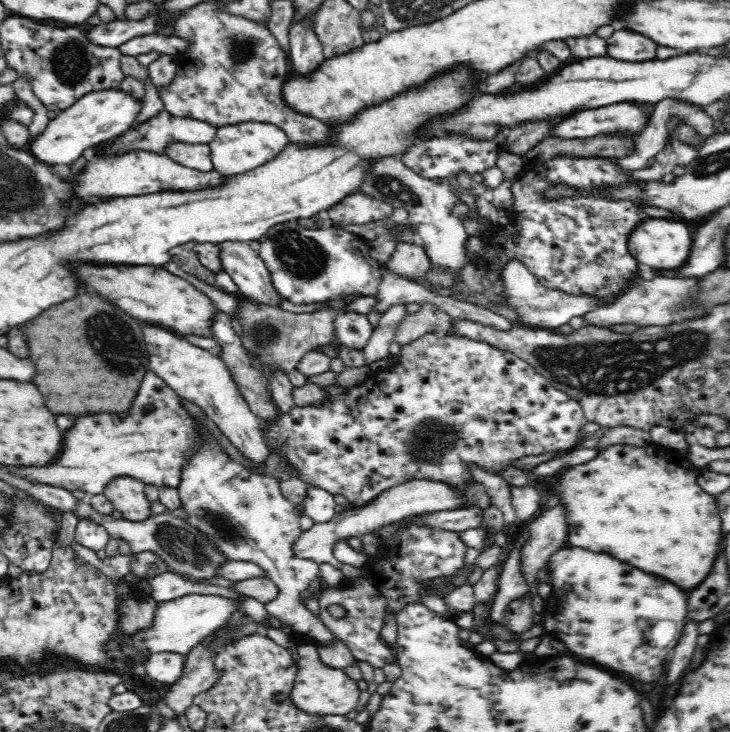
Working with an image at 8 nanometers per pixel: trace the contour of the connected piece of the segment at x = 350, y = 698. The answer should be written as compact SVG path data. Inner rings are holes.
M312 642L297 646L298 660L297 675L289 697L292 704L306 714L312 716L344 716L354 710L358 702L360 690L356 681L348 678L341 669L324 666L319 661L318 649Z

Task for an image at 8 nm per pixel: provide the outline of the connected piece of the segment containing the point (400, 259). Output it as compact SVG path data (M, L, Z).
M419 242L398 243L390 260L385 263L385 270L414 283L429 282L428 274L431 270L430 260Z

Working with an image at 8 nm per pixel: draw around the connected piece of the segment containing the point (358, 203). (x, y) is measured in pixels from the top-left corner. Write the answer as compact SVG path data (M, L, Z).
M356 192L342 198L327 212L330 224L341 227L346 224L366 224L372 220L380 220L390 215L392 209L389 204Z

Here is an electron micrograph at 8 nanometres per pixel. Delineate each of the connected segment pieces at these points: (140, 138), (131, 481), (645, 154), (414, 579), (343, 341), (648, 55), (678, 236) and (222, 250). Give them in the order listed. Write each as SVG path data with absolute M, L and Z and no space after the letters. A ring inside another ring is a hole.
M164 109L162 112L158 112L156 116L152 116L144 122L139 122L135 127L128 129L120 136L100 144L96 148L96 154L101 158L110 158L110 156L128 154L128 152L134 152L134 150L143 150L144 152L167 155L170 144L176 144L176 142L182 144L210 144L216 138L216 130L216 125L190 117L176 116Z
M115 476L103 488L103 495L111 500L114 510L122 512L124 519L141 521L150 517L150 501L144 493L144 483L130 476Z
M666 98L656 103L656 110L654 110L653 117L645 126L643 131L636 136L632 136L633 151L625 157L613 159L613 164L618 168L621 168L621 170L638 170L648 165L651 158L658 156L658 154L665 149L669 138L667 124L670 122L672 116L680 119L686 119L686 123L690 123L692 127L696 127L696 129L698 129L698 133L702 133L704 136L714 134L713 120L709 116L706 116L706 114L701 110L698 110L697 105L690 105L690 103L684 103L678 101L678 99Z
M404 519L397 526L397 531L390 540L383 542L379 540L378 553L375 559L368 559L363 565L358 567L358 575L345 578L344 582L339 585L325 584L319 590L319 617L326 623L326 627L343 642L351 652L354 660L363 660L374 668L384 668L386 664L395 662L395 651L393 647L388 646L382 640L382 626L386 622L388 614L398 614L402 608L410 604L422 604L424 596L435 596L435 598L444 599L450 596L452 590L458 586L454 585L454 576L464 568L466 564L466 550L468 546L462 541L460 531L448 530L445 528L434 527L428 523L412 519ZM330 604L342 604L348 610L348 616L344 620L334 620L328 614Z
M342 312L334 319L333 345L324 345L323 348L347 348L348 350L363 350L373 334L373 327L364 314Z
M617 28L613 34L605 38L607 55L615 60L625 62L647 62L656 59L656 44L647 36L636 34L631 30Z
M664 218L642 220L632 232L627 249L638 263L653 270L669 271L686 262L692 236L686 224L668 222Z
M226 241L217 244L219 248L219 260L222 263L222 271L232 277L232 281L238 287L238 293L250 298L255 303L266 304L268 306L279 307L278 293L275 292L270 272L264 260L247 241Z

